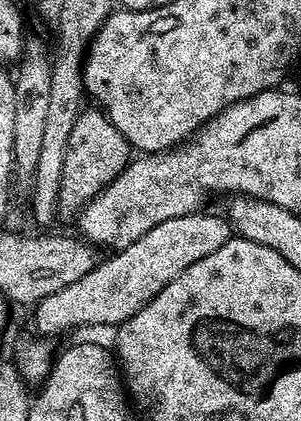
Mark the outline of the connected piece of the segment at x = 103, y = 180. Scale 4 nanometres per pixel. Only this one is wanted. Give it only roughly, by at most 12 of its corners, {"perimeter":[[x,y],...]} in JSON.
{"perimeter":[[103,109],[77,115],[61,214],[79,214],[126,168],[130,146]]}

